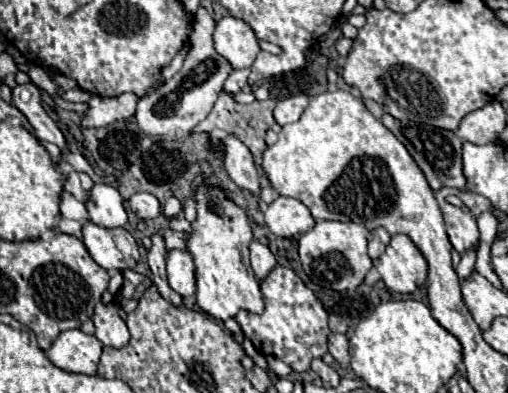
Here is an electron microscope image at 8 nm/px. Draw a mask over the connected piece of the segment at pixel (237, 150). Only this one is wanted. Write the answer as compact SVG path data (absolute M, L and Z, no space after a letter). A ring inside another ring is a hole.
M227 137L223 139L225 143L225 169L227 175L231 177L231 181L249 191L251 195L259 195L259 175L257 175L257 167L253 163L251 151L235 137Z

